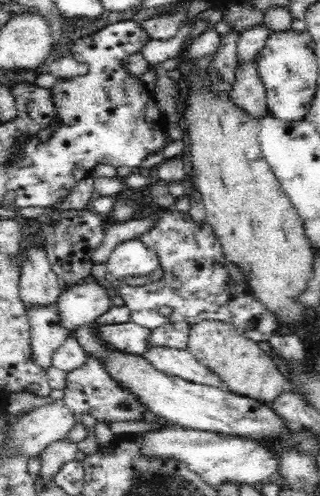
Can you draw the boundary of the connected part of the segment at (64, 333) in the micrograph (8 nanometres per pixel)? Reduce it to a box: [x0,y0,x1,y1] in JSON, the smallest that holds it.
[26,301,72,371]

